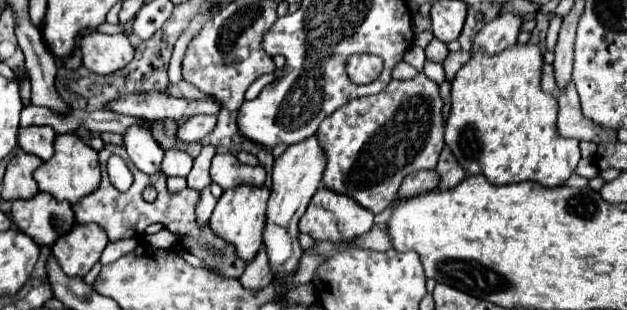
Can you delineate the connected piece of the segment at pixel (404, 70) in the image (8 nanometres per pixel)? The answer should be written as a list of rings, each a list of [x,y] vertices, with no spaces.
[[[404,61],[394,69],[394,79],[412,79],[416,75],[418,75],[418,71],[412,65],[404,63]]]

